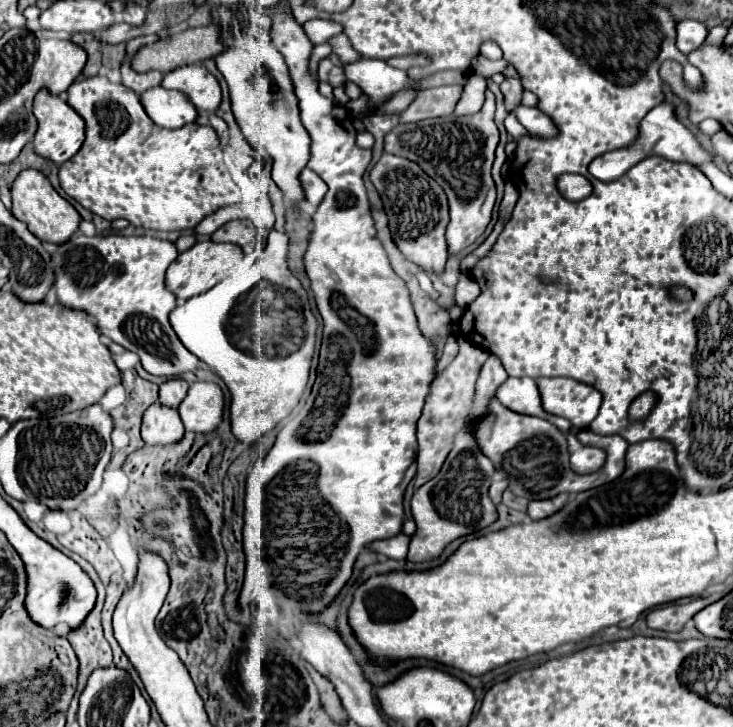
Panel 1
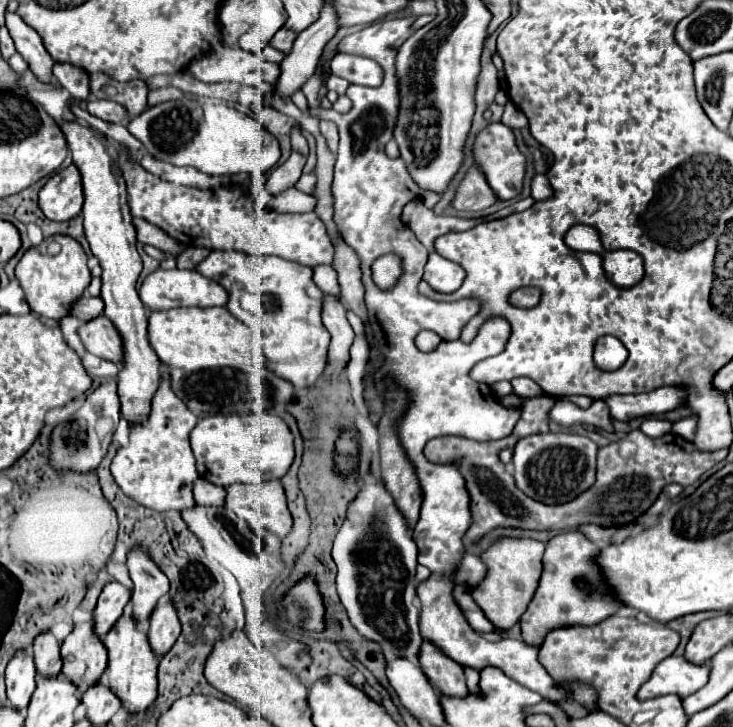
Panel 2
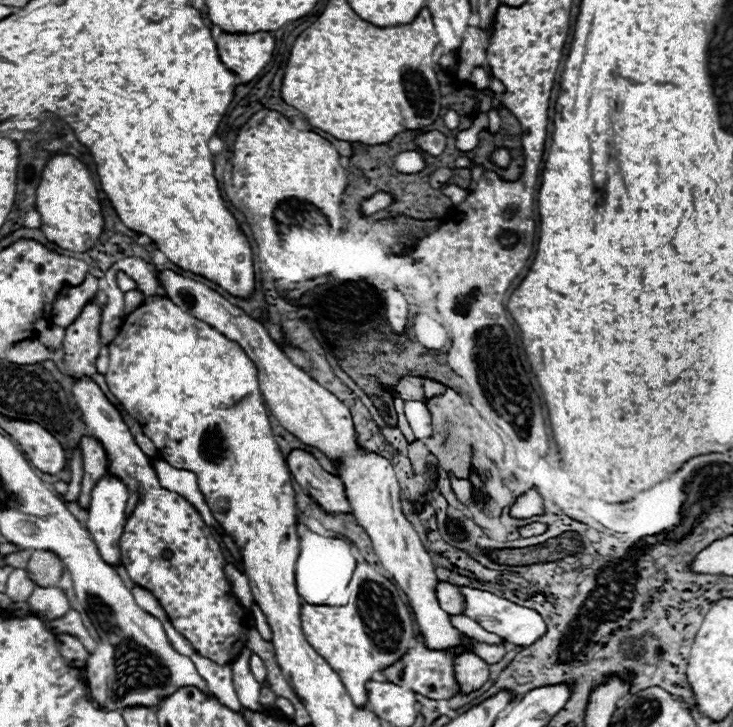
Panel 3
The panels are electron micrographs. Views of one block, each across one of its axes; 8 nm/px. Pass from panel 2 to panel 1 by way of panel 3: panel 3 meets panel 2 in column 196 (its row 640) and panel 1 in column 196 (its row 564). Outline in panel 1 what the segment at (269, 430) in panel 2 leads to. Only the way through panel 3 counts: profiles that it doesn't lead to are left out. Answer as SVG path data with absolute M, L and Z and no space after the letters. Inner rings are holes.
M194 382L180 404L180 418L190 432L208 434L216 430L224 414L224 394L218 384Z

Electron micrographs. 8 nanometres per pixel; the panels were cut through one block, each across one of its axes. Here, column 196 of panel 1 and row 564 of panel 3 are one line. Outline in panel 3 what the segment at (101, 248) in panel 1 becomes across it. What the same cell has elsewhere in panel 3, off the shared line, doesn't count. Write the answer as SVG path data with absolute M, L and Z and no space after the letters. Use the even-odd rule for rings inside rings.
M358 562L350 580L358 588L358 596L350 596L346 606L310 606L302 608L302 630L306 640L326 662L338 672L352 702L360 708L366 706L366 682L374 672L392 666L414 646L414 622L402 602L396 586L380 576L370 564Z

